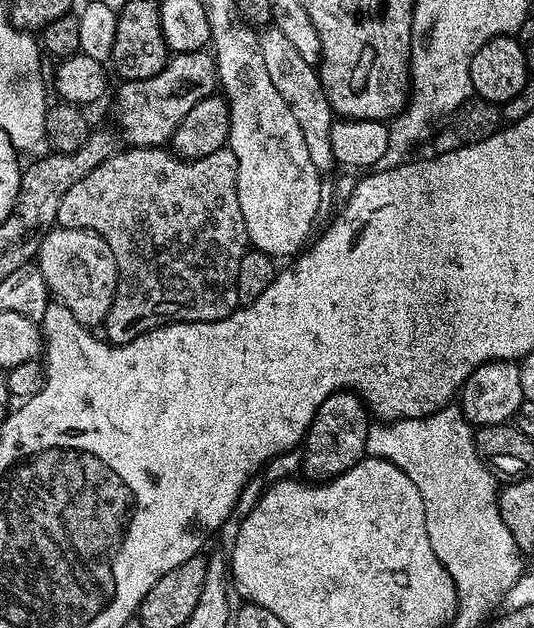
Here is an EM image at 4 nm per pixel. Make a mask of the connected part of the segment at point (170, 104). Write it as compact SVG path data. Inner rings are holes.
M207 50L182 51L169 58L162 73L145 79L130 79L119 85L115 126L123 142L125 139L128 147L164 147L178 129L182 117L186 117L198 101L207 99L217 90L216 60Z

